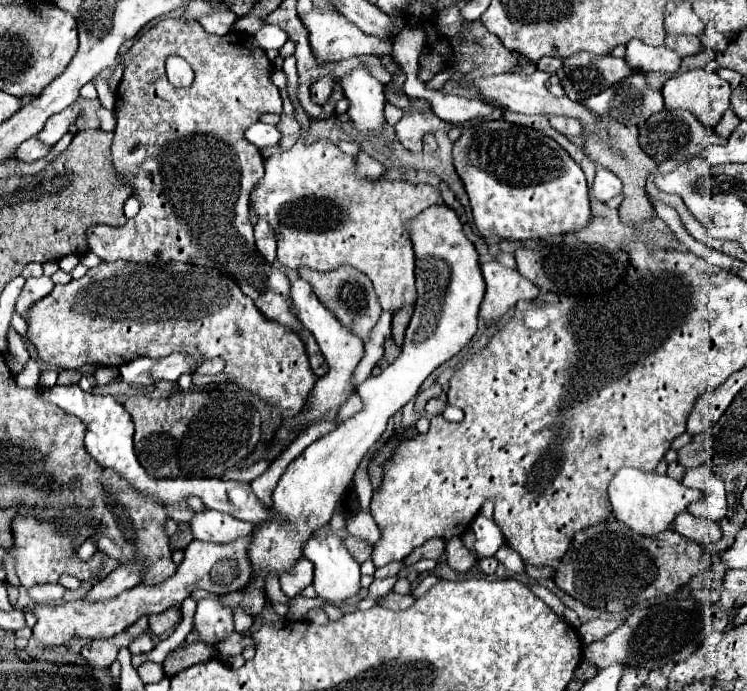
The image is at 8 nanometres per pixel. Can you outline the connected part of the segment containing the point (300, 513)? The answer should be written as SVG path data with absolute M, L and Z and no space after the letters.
M437 205L437 207L429 207L425 209L419 217L415 217L413 221L409 221L409 231L411 231L411 241L413 241L413 249L415 249L415 277L417 277L417 303L415 303L415 313L411 317L411 323L407 327L405 333L405 343L401 347L401 355L387 365L377 377L367 377L355 391L363 401L363 409L359 413L355 413L353 417L349 417L347 421L339 423L339 427L327 435L323 435L321 439L317 439L315 443L311 443L295 461L291 461L291 465L287 467L287 471L281 475L275 491L273 491L273 505L271 511L275 511L275 515L283 521L279 527L277 523L265 523L265 525L257 525L255 533L253 533L253 541L249 545L249 557L253 561L255 567L255 581L249 583L243 591L237 593L227 593L225 597L221 597L221 601L229 607L243 607L249 615L257 615L261 613L263 605L265 605L265 593L263 593L263 585L265 585L265 577L269 571L275 573L283 573L285 569L293 567L297 563L297 559L301 559L301 545L305 543L305 539L309 539L311 533L315 533L319 527L323 527L325 523L329 523L339 497L343 495L343 491L347 489L347 485L353 479L353 473L357 469L357 465L361 463L361 459L365 457L365 453L379 441L379 437L383 435L389 417L393 417L405 403L409 403L411 399L415 399L415 395L419 393L423 381L445 361L449 361L451 357L455 357L475 335L477 331L477 311L479 305L483 301L485 295L485 283L481 277L481 269L479 269L479 255L473 247L473 243L465 237L463 227L459 223L459 217L455 215L453 209L449 209L447 205Z

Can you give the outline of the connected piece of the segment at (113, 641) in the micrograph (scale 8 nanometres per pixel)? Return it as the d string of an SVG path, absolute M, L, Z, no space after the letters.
M141 617L141 619L137 619L137 623L133 623L125 631L121 631L117 637L89 641L81 649L81 655L87 659L87 663L91 663L95 667L105 667L107 669L117 659L117 651L121 647L129 647L129 643L135 637L139 637L141 633L145 633L145 631L147 631L147 617Z

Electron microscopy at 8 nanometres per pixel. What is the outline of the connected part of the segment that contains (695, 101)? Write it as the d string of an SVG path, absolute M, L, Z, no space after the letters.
M691 69L685 71L681 75L671 77L665 85L663 85L663 97L665 97L665 107L667 109L687 109L691 111L697 119L701 119L701 123L709 129L715 129L717 123L721 121L723 113L729 107L729 99L731 99L731 83L721 79L715 71L709 69Z

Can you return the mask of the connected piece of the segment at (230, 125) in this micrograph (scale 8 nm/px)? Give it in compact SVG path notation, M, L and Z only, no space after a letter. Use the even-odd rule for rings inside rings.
M163 19L159 21L157 25L153 25L145 35L141 35L135 45L121 57L123 63L125 63L125 73L123 73L123 79L121 79L121 85L117 89L117 103L115 103L115 117L117 117L117 127L115 127L115 139L113 139L113 145L111 145L111 153L113 153L113 165L117 167L117 173L123 175L125 179L131 181L133 185L133 195L141 201L141 211L129 219L123 227L109 227L109 225L95 225L87 231L87 237L89 237L89 247L91 251L101 257L103 261L133 261L133 263L155 263L155 261L187 261L191 265L203 265L203 267L213 267L225 275L229 275L239 287L241 291L253 299L255 307L269 319L285 325L287 329L291 331L299 331L303 329L301 323L295 319L293 311L291 311L291 305L289 305L289 279L283 271L275 269L273 265L269 265L265 261L265 257L257 251L255 247L255 241L253 241L253 225L249 221L249 193L251 189L255 187L255 183L263 177L263 157L259 155L259 149L253 147L245 137L245 129L249 127L249 123L255 123L259 121L259 115L263 113L269 113L269 111L283 111L283 105L281 105L281 95L279 95L279 89L271 83L271 77L269 77L269 71L273 69L273 65L269 63L269 59L265 57L265 51L261 49L251 49L249 45L249 35L245 33L237 33L237 31L229 31L225 37L217 37L217 35L211 35L207 31L203 31L203 27L193 21L193 23L185 23L181 19ZM169 55L179 55L183 57L185 61L189 61L191 69L195 71L195 79L189 87L183 87L183 89L177 89L169 83L167 75L165 75L165 59Z

